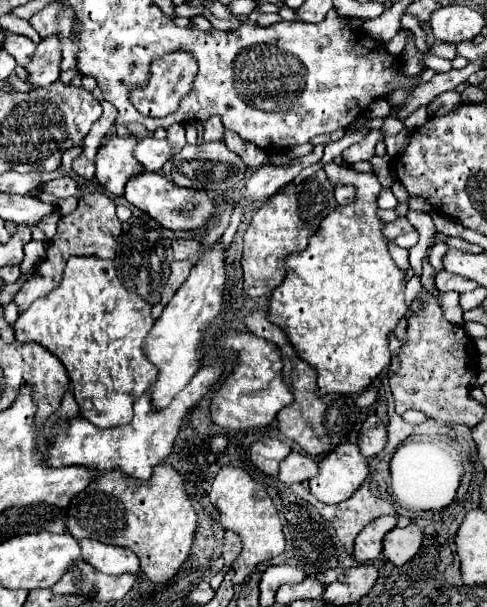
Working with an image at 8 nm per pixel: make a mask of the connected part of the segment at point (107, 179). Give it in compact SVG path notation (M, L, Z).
M111 136L99 150L95 158L97 180L99 184L113 196L121 196L127 180L133 174L143 172L143 164L139 164L133 156L137 138Z

